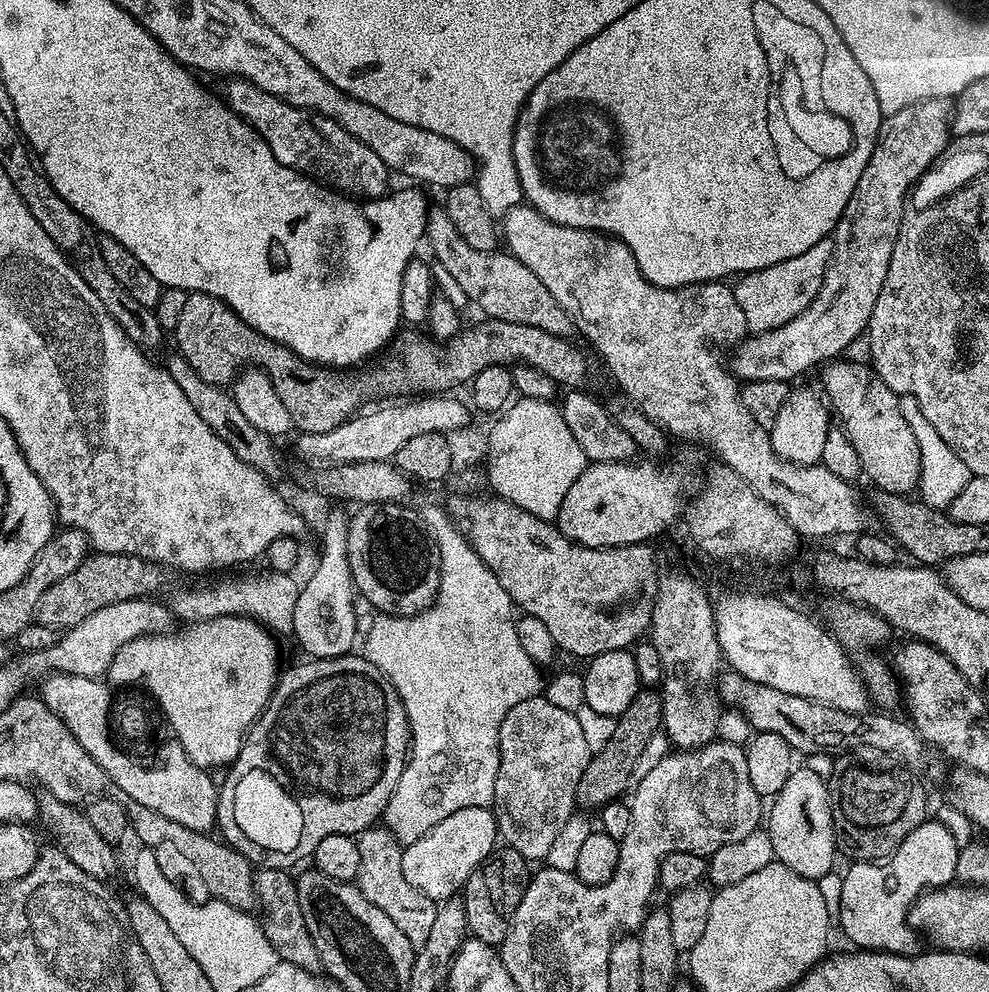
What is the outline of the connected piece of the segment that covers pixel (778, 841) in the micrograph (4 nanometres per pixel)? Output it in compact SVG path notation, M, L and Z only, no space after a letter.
M807 766L793 767L785 786L771 801L772 809L766 812L766 831L774 842L774 854L779 863L786 865L794 874L802 874L807 880L823 881L823 876L832 868L838 857L838 837L832 825L832 797L829 785Z

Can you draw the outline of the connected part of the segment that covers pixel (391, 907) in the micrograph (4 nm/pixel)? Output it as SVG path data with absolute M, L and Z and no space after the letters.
M373 826L355 837L360 855L360 870L355 878L355 885L360 893L382 914L393 920L394 926L410 938L413 950L420 949L426 944L429 931L433 929L434 916L438 907L437 901L426 898L422 890L414 890L410 882L406 882L406 874L402 874L402 854L404 848L396 840L396 835L387 826Z

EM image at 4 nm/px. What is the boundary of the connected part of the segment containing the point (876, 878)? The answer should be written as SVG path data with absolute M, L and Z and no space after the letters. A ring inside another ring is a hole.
M925 819L900 843L896 851L883 862L852 862L844 872L844 881L840 884L840 928L849 940L849 945L869 952L889 952L899 956L913 955L921 947L921 937L908 923L908 912L912 903L925 892L933 888L943 888L956 880L958 854L961 845L939 820Z

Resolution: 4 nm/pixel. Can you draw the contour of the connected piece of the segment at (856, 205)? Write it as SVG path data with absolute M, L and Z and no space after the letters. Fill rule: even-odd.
M930 98L902 107L897 113L881 121L879 138L870 154L870 162L866 162L866 170L862 170L862 178L858 178L858 186L854 186L854 194L850 202L846 202L846 210L831 237L832 257L814 302L810 302L810 306L806 306L806 310L802 310L802 314L795 316L786 326L749 335L735 345L731 353L732 360L730 356L730 367L737 381L792 382L795 376L810 371L815 364L820 366L843 357L847 353L844 351L859 336L861 339L865 335L870 314L874 314L874 302L878 302L878 290L882 290L882 282L886 282L886 270L890 266L890 254L894 254L894 242L898 238L905 199L923 173L949 147L952 110L953 105L948 100Z

